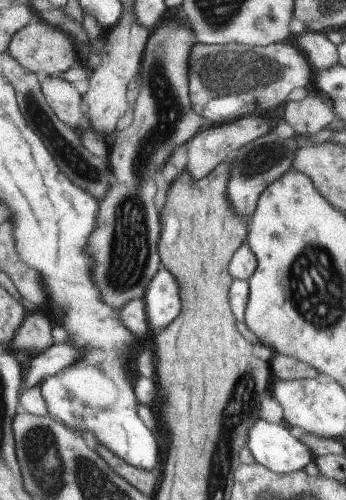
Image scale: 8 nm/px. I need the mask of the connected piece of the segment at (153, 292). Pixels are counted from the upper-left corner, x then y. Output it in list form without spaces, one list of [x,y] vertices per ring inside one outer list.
[[[165,267],[159,269],[143,299],[147,306],[149,327],[155,334],[167,328],[181,313],[179,283]]]

